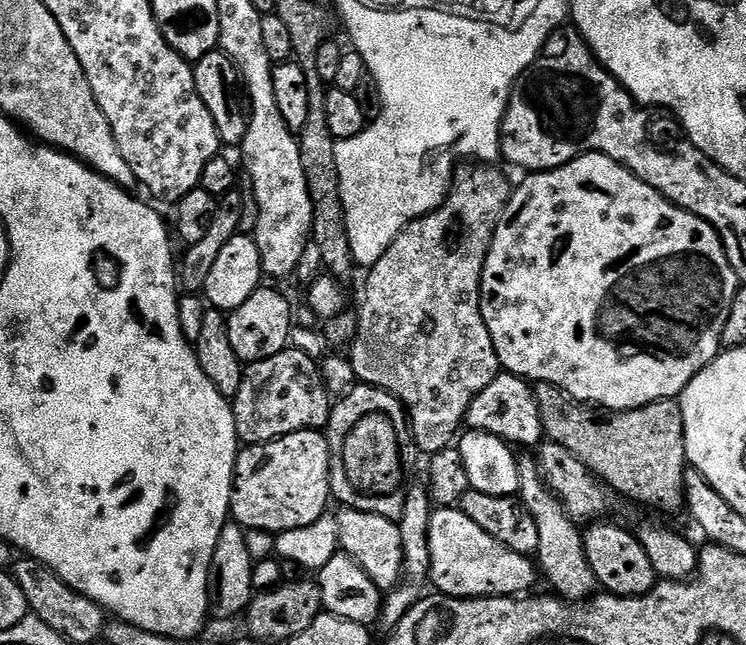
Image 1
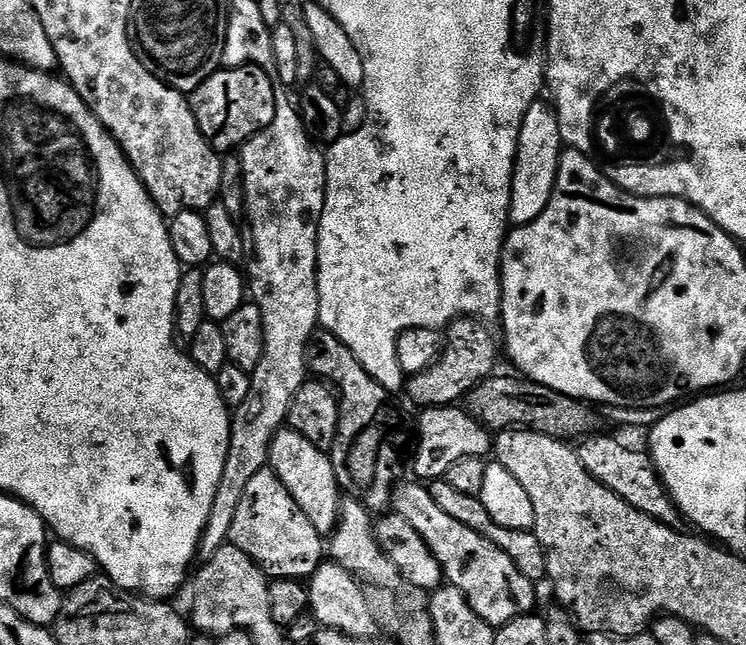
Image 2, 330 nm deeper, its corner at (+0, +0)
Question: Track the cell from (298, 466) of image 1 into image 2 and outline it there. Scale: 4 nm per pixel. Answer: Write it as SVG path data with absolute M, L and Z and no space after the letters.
M268 466L258 470L258 474L250 478L250 483L242 493L242 502L238 502L238 511L234 513L234 526L230 526L228 538L234 547L246 553L255 564L260 565L262 571L277 580L303 581L305 578L311 578L326 556L326 544L318 530L310 526L306 514L298 510L298 502L290 498L290 490L282 486L278 474Z

